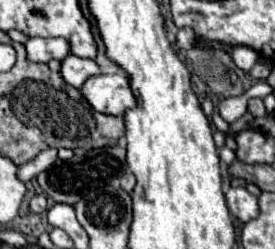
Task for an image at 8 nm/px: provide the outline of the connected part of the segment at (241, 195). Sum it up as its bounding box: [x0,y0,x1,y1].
[225,186,259,222]

